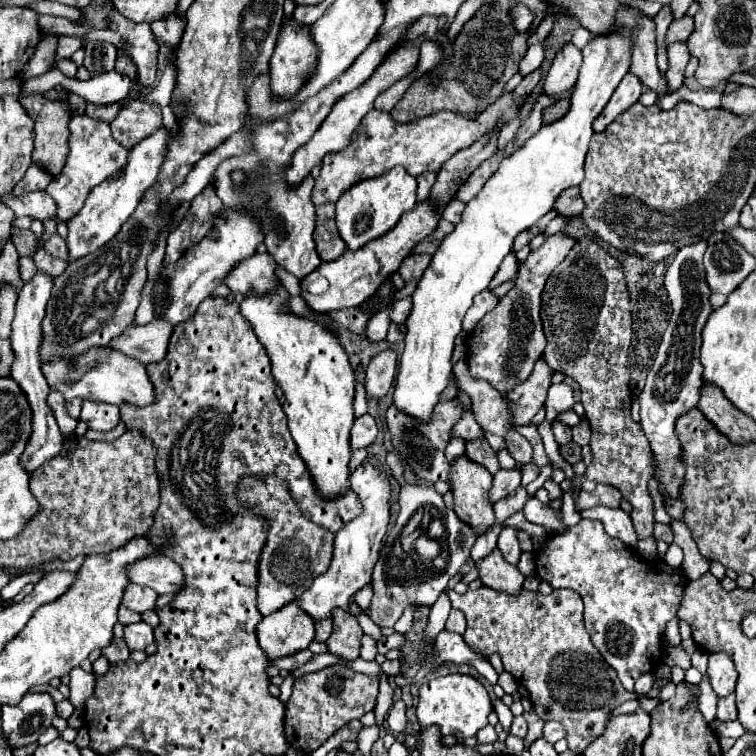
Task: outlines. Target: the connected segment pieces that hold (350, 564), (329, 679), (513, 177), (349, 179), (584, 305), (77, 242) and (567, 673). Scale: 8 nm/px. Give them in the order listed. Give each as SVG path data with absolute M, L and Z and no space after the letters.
M368 458L368 462L372 466L358 466L350 474L352 490L360 498L360 502L364 506L364 512L336 534L330 568L326 570L326 574L318 576L310 584L310 588L306 592L302 592L302 596L298 596L298 600L296 600L298 608L304 610L314 622L330 618L334 608L342 608L342 610L350 612L348 610L350 598L360 588L370 584L370 580L372 580L372 570L374 570L374 564L378 562L382 538L384 538L384 534L388 530L388 520L390 520L390 504L388 504L390 482L388 482L388 476L386 476L384 468L378 466L376 460Z
M332 664L324 670L304 674L294 682L292 696L286 704L284 734L294 750L304 754L320 748L338 728L354 718L362 718L366 712L374 710L378 696L378 678L366 676L350 670L344 664Z
M624 6L618 12L622 32L594 36L582 48L584 64L572 94L570 112L556 122L542 124L542 128L520 150L502 160L494 176L466 204L460 224L456 224L454 232L442 240L438 252L432 256L430 266L424 270L412 294L412 310L404 322L404 352L398 362L392 392L392 404L402 414L430 422L442 390L452 380L454 338L462 330L462 320L466 310L472 306L472 298L488 288L500 262L512 252L514 236L548 214L564 188L578 186L582 182L584 156L594 134L592 122L630 68L630 32L638 26L640 16L640 10Z
M512 92L502 94L490 108L486 108L476 120L468 120L460 114L442 110L434 112L426 118L408 122L408 124L398 124L392 120L388 112L380 110L370 110L368 116L362 118L362 128L352 136L350 144L344 150L330 152L322 160L322 170L318 176L318 184L312 190L312 200L314 206L324 204L324 202L338 202L338 198L354 184L382 176L394 166L404 166L408 174L418 176L422 172L438 172L442 164L454 156L454 152L472 146L480 136L490 132L498 124L498 120L512 120L514 116L520 114L520 106L514 102Z
M592 238L576 240L570 254L544 286L540 318L546 336L542 360L554 372L562 372L580 384L580 402L592 430L592 462L585 476L576 475L575 480L580 485L590 480L618 488L634 506L630 518L638 540L650 538L654 532L654 500L648 492L648 480L654 474L654 466L650 444L630 416L632 378L628 372L628 348L632 314L620 262Z
M160 128L156 134L142 140L142 144L138 144L130 150L130 162L120 174L116 174L110 180L104 180L102 184L98 184L98 188L92 188L82 212L78 212L78 216L74 216L68 222L66 246L68 246L70 260L96 252L100 246L104 246L110 238L114 238L118 234L122 224L130 218L130 214L138 206L144 192L156 182L158 168L164 160L164 154L166 154L166 140L168 138L170 138L170 130Z
M486 586L468 590L466 594L456 594L448 588L444 592L450 604L466 616L468 628L464 642L484 658L492 654L502 658L504 670L528 688L530 702L536 706L534 712L542 720L558 720L564 724L566 742L572 752L582 754L604 732L612 708L640 698L640 694L628 692L620 684L614 668L594 648L582 622L582 598L574 590L552 590L548 596L530 590L510 596Z

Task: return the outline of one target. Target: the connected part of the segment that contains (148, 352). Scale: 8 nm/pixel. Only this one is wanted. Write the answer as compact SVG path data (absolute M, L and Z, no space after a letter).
M156 318L146 326L132 324L122 336L112 340L112 348L124 352L126 356L142 364L160 362L166 356L172 330L174 326L166 324L164 320L156 320Z

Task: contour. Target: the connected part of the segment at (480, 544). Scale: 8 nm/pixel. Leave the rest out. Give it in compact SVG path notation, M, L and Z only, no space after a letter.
M496 524L496 526L492 526L486 534L482 534L482 536L476 540L474 548L470 550L470 552L472 552L472 554L470 554L470 558L472 558L474 562L478 562L478 560L486 558L486 556L496 548L496 538L498 538L500 530L502 530L502 526L500 526L500 524Z

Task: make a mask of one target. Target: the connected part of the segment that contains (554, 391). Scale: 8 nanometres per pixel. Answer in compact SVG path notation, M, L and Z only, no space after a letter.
M552 384L548 388L548 398L544 402L546 420L548 422L554 422L556 414L560 414L564 410L570 410L572 406L574 406L574 394L572 394L570 386L566 386L566 384Z

